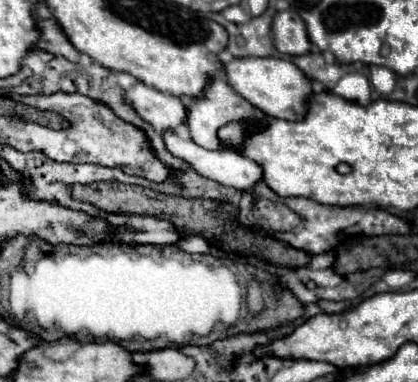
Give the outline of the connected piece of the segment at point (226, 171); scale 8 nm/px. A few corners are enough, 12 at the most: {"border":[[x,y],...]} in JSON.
{"border":[[165,131],[167,149],[203,177],[241,191],[259,167],[235,151],[207,151]]}

